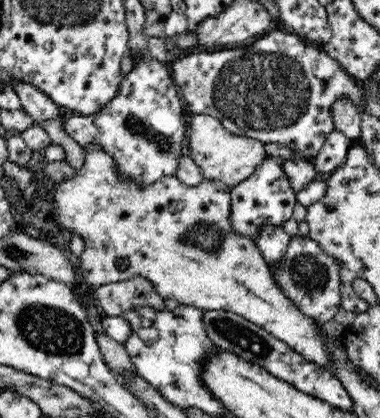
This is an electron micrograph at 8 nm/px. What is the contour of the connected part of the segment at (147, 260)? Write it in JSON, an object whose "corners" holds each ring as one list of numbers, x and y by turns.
{"corners":[[90,145,86,149,86,156,83,167,75,171,75,174,60,183,57,183,55,190,51,190,51,198,53,202,53,213,55,220,67,230,72,233,81,236,85,243,85,249,79,256,79,266,77,268,77,274,79,281,84,282,88,285,88,291,92,292,93,289,99,288,104,284,113,284,113,282,121,282,123,280,131,280,131,278,137,278,137,276,142,276,146,278,157,294,161,298,171,298,180,302,181,305,185,304,187,306,194,306,201,310,226,310,239,316,245,317,248,321,253,322,257,326,266,330,273,337,285,342,289,347,291,347,295,352,298,352,306,358,309,362,313,361,319,366,324,366,327,370,331,371,331,359,329,359,329,353,327,353,328,347,328,335,323,333,317,325,317,321,307,316,302,310,299,310,298,306,293,304,287,295,282,293,282,290,276,285,275,279,273,278,271,269,269,268,269,263,263,258,259,247,256,242,245,235,235,233,233,225,231,225,231,212,232,212,232,201,231,192,232,187,226,185,219,180,207,180,203,179,203,182,199,186,187,186,183,184,176,176,165,176,157,182,153,182,151,186,145,186,145,188,140,188,136,182,128,180,126,176,122,176,118,172,116,167,115,159,107,154,107,151,103,150,101,147,95,145]]}

